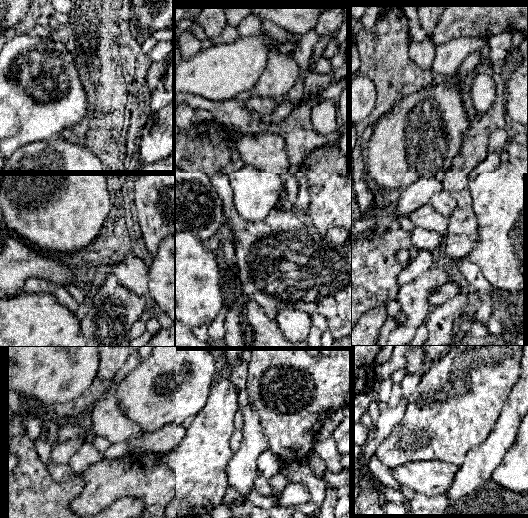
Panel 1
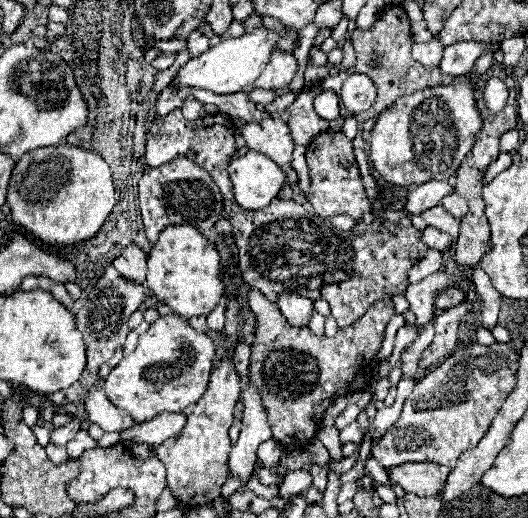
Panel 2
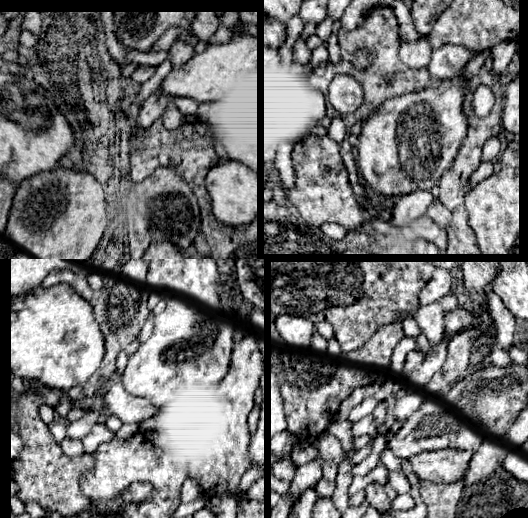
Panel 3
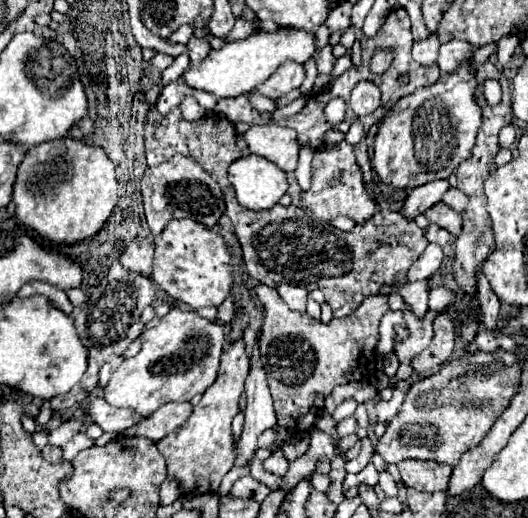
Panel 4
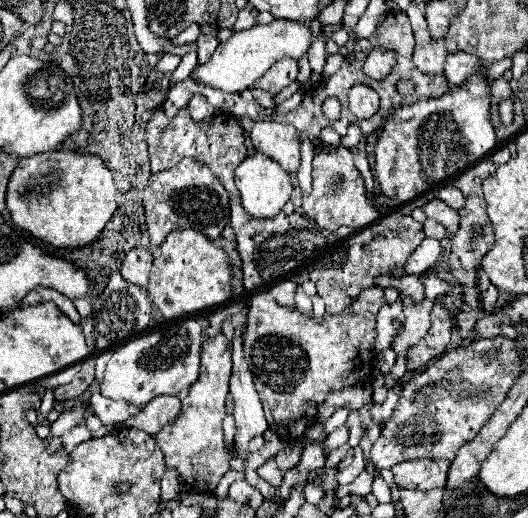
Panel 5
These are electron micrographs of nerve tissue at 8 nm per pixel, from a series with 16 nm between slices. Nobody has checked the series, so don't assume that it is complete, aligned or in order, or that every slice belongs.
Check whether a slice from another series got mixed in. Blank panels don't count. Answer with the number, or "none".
none

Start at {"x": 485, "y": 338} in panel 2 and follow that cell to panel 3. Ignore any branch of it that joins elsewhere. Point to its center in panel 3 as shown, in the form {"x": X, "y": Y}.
{"x": 499, "y": 357}

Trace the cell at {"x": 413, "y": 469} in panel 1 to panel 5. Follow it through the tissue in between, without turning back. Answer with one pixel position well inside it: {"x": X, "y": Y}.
{"x": 429, "y": 475}

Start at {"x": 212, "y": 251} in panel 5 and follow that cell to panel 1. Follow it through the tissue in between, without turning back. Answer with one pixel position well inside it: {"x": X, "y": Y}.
{"x": 187, "y": 279}

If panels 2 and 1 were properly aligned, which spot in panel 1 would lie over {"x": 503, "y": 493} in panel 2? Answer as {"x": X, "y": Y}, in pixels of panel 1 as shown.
{"x": 513, "y": 490}

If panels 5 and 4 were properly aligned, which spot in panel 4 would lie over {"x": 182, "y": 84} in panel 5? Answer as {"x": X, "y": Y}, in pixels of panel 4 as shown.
{"x": 174, "y": 83}

